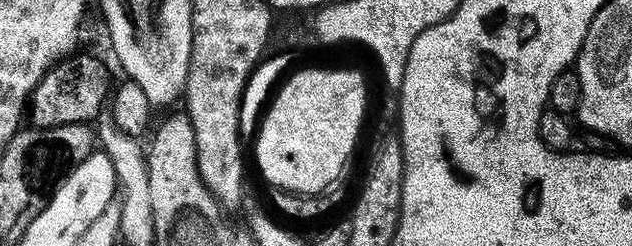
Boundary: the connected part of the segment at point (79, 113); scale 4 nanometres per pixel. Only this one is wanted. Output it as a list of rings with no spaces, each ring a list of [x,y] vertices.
[[[70,55],[58,61],[30,93],[27,121],[32,128],[50,129],[67,123],[89,123],[103,112],[111,97],[111,76],[108,69],[95,57],[77,56]]]

